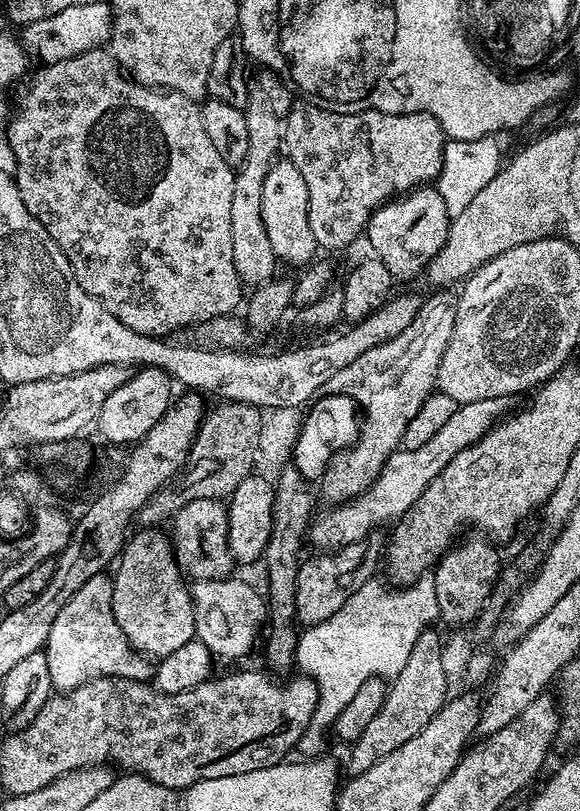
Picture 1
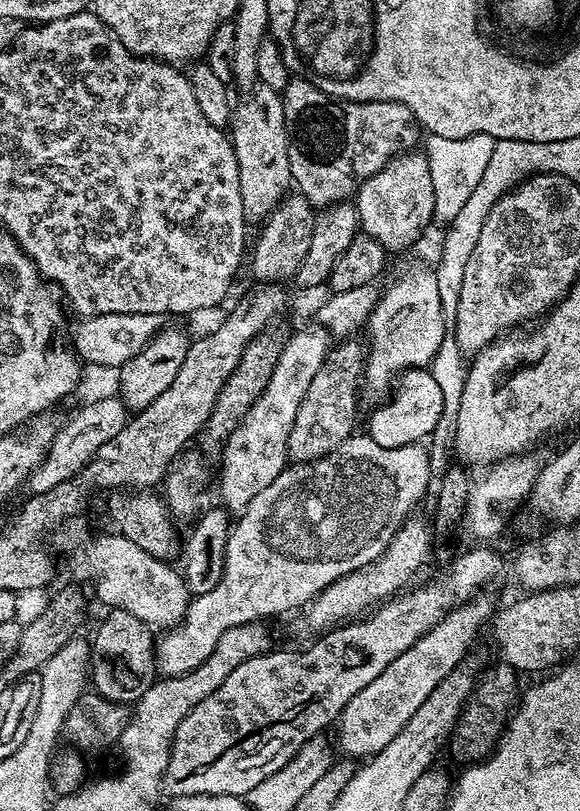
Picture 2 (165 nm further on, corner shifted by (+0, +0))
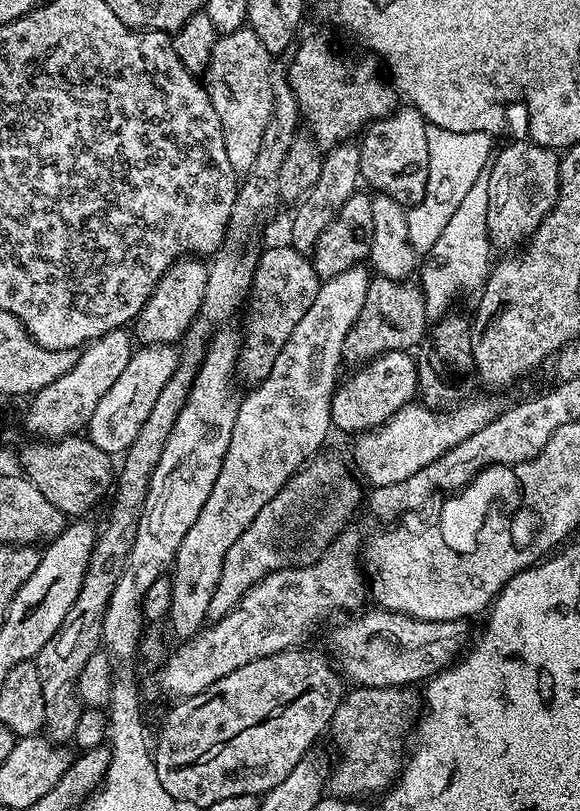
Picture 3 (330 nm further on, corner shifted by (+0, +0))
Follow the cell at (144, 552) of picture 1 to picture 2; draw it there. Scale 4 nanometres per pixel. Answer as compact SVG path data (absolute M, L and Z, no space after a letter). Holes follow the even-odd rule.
M111 609L97 628L90 646L90 682L96 694L115 704L132 704L140 699L140 693L154 682L158 668L156 641L147 624L129 612Z

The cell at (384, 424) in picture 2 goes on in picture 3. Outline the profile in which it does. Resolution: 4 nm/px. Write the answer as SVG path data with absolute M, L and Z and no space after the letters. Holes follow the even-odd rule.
M411 351L386 352L365 363L332 396L332 422L337 429L359 434L386 424L418 396L417 357Z

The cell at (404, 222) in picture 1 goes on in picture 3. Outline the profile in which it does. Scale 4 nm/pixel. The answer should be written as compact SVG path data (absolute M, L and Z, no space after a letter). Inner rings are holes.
M400 106L389 116L375 120L364 129L358 144L360 174L363 183L365 185L368 183L367 187L373 193L394 198L394 202L405 206L422 202L426 194L426 178L430 162L430 154L426 146L428 126L428 121L416 108Z

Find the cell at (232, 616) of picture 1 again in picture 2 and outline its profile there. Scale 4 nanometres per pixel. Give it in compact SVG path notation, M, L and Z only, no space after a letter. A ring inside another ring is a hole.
M119 534L112 536L88 536L72 552L68 560L68 572L76 580L89 580L96 587L96 596L102 603L108 604L109 609L120 609L129 612L142 623L153 629L167 630L176 627L183 620L190 603L188 585L185 584L183 575L172 569L171 563L155 560L142 546L134 546L130 538Z

